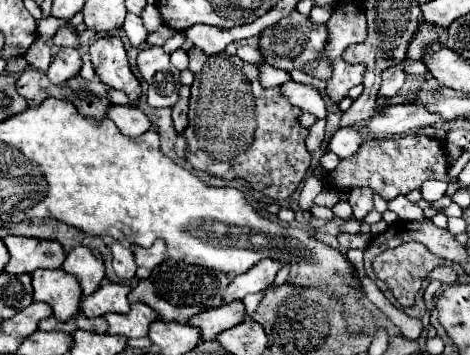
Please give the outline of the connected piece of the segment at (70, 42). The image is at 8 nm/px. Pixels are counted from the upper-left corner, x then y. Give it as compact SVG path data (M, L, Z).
M60 26L60 28L58 28L58 32L54 34L52 42L54 42L56 46L72 46L72 48L78 48L76 32L72 32L72 30L66 28L66 26Z

